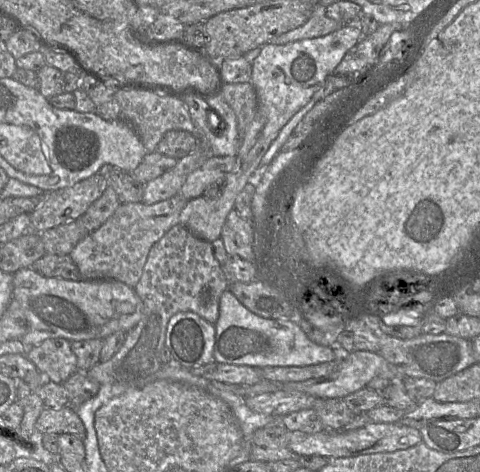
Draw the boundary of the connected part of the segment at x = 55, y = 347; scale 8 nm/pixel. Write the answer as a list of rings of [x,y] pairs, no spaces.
[[[65,338],[46,339],[27,348],[26,356],[46,380],[55,383],[62,384],[78,371],[71,341]]]

